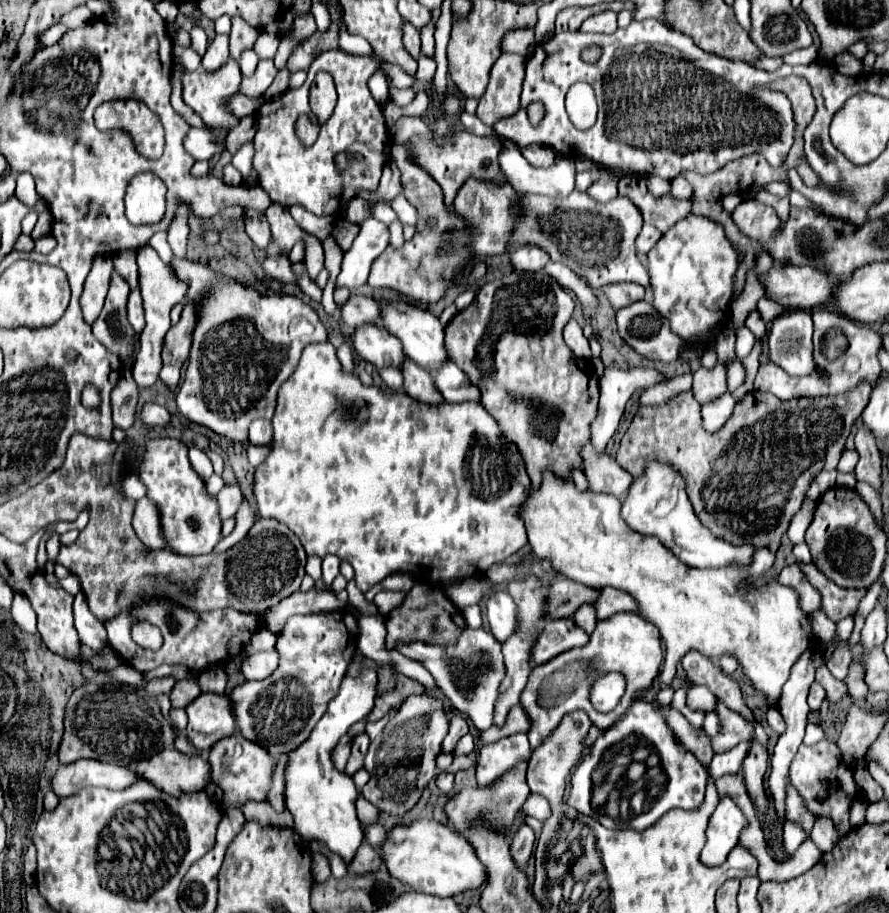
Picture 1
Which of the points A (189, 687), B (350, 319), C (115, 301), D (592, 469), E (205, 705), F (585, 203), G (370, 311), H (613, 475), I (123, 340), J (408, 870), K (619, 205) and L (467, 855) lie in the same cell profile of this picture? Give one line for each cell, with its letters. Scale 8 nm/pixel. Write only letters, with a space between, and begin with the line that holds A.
A
B G
C I
D H
E
F K
J L

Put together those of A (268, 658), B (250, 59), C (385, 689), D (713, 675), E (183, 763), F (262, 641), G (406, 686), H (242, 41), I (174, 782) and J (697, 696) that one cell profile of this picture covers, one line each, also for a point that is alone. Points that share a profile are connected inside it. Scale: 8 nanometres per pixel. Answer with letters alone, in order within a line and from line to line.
A
B
C G
D
E I
F
H
J

